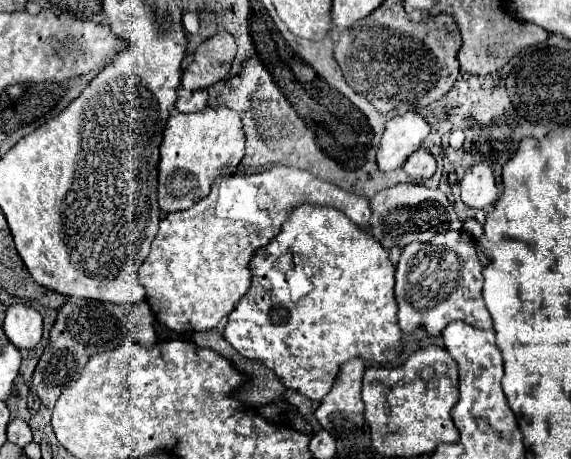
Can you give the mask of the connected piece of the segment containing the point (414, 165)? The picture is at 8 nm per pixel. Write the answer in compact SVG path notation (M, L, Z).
M418 148L414 154L408 156L408 162L404 164L404 172L412 180L428 180L436 170L436 160L426 148Z

